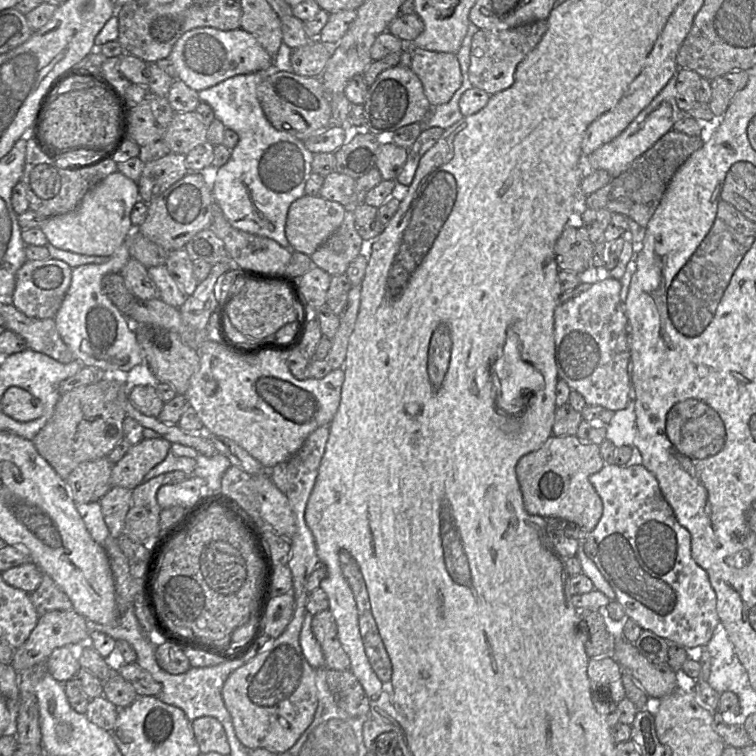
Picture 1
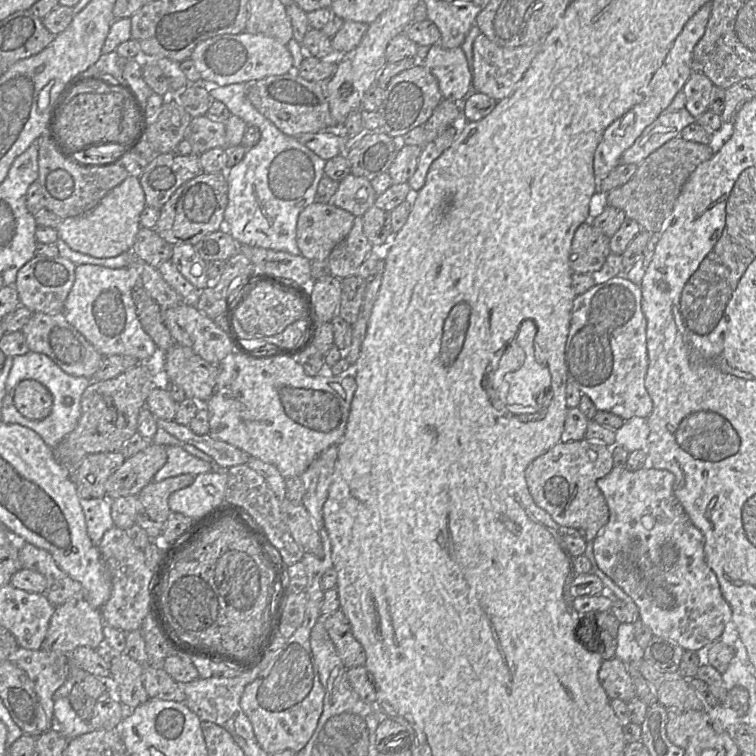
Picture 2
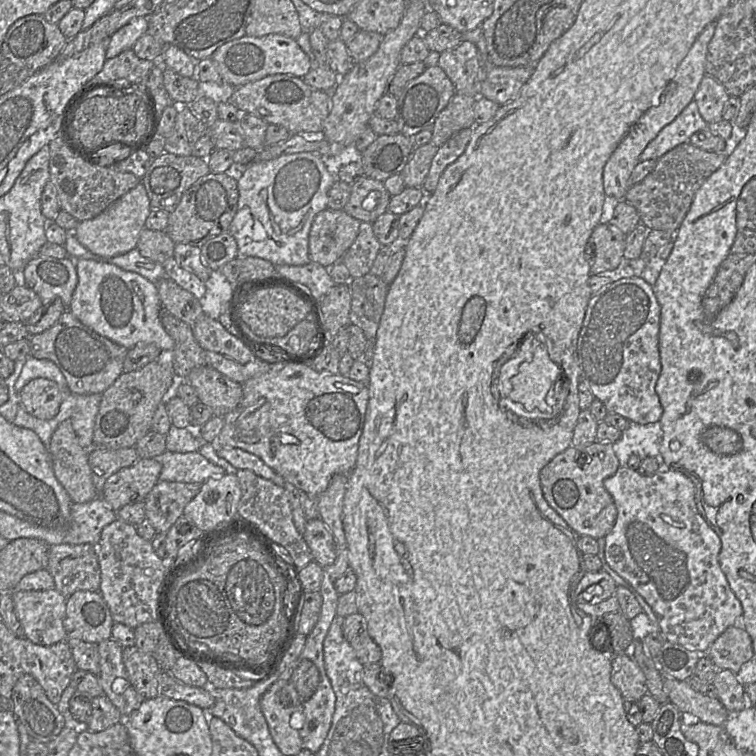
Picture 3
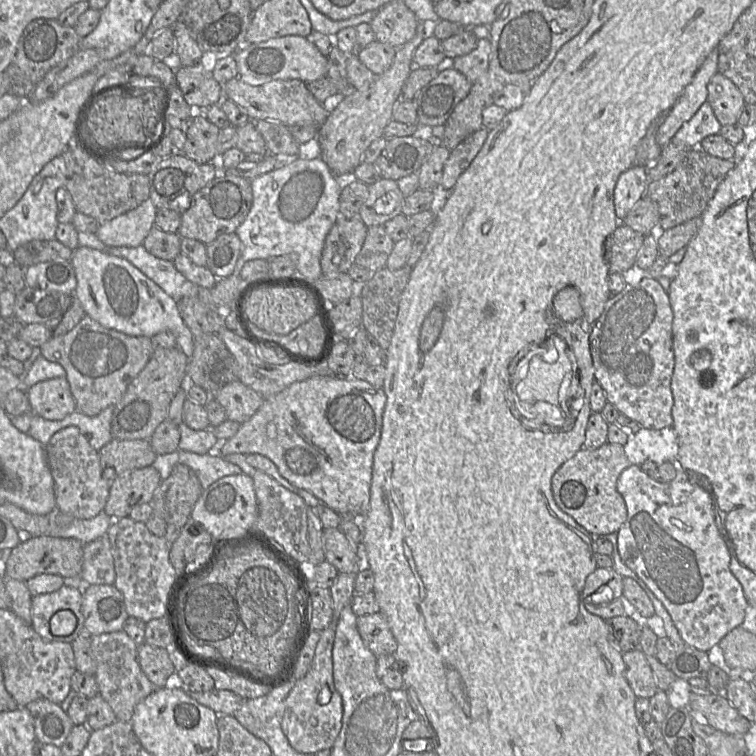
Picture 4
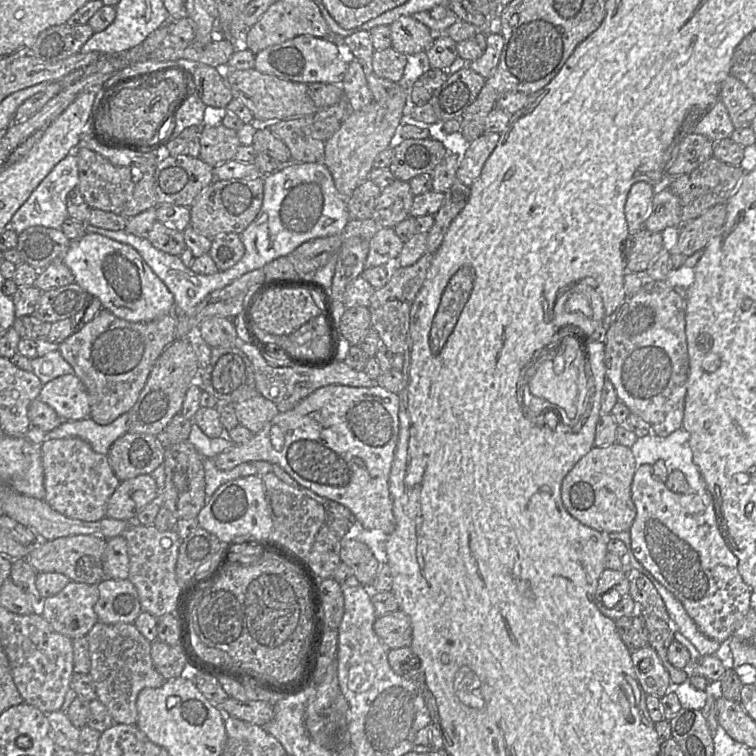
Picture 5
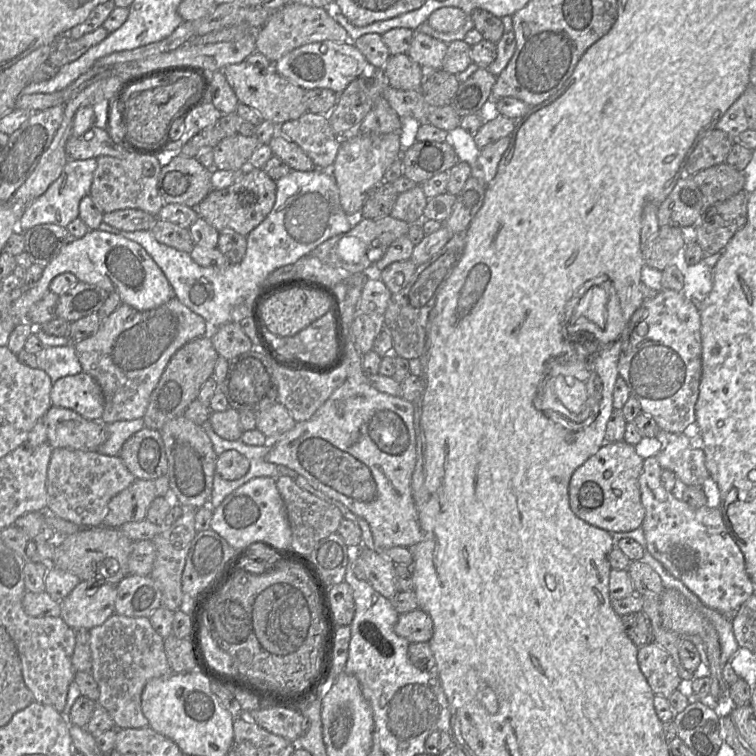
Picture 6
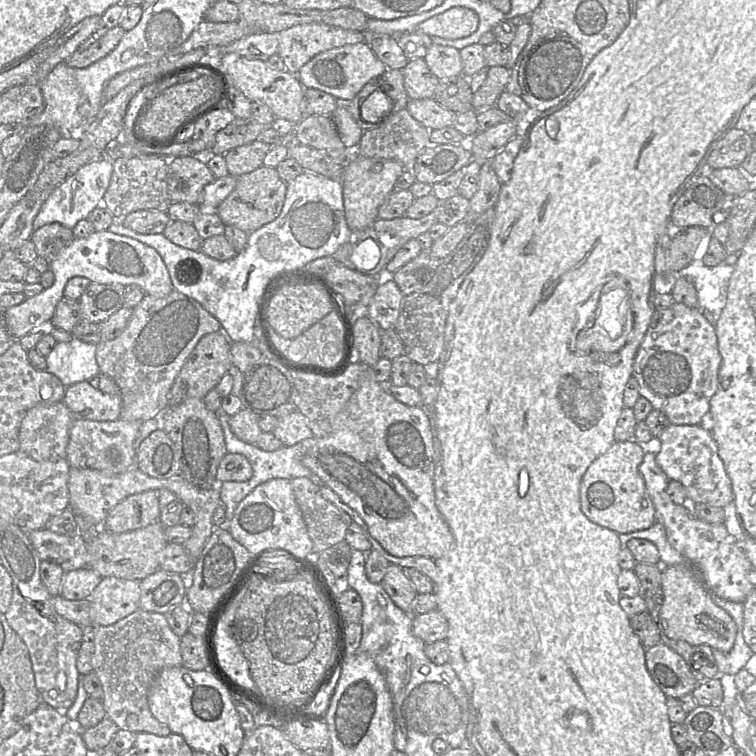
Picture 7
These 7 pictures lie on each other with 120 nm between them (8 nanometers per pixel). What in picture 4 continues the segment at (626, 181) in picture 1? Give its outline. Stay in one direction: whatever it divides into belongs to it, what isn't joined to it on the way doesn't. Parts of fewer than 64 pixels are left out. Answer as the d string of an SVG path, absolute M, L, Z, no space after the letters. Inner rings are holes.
M691 148L671 173L649 181L644 197L651 199L657 205L661 229L670 229L699 217L713 198L718 185L734 167L733 160L709 155L700 148Z

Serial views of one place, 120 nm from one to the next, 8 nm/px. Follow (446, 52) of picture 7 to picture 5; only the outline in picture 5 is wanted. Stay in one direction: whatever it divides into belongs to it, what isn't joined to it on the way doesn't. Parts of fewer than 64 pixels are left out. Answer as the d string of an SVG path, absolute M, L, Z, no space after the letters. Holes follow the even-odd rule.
M401 16L389 25L391 47L404 55L428 50L434 39L430 29L412 16Z

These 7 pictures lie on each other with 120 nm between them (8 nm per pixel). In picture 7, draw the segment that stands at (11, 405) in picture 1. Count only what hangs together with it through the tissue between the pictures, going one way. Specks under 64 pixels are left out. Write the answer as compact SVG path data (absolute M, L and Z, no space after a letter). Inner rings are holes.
M102 372L66 387L62 402L75 418L93 421L115 421L120 418L122 408L118 385Z

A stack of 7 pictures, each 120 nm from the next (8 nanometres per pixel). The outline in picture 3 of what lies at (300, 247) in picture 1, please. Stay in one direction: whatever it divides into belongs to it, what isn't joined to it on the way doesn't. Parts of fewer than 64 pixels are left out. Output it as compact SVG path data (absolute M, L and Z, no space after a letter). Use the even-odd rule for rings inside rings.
M326 208L316 214L309 232L310 261L322 266L340 261L356 239L360 223L343 209Z

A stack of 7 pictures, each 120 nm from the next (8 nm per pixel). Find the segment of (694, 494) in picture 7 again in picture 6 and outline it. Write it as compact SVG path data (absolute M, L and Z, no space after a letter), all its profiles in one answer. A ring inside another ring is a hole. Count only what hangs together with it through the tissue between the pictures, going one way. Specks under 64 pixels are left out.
M660 431L657 435L661 450L657 458L662 469L676 474L681 486L702 486L710 477L702 448L693 448L683 433Z

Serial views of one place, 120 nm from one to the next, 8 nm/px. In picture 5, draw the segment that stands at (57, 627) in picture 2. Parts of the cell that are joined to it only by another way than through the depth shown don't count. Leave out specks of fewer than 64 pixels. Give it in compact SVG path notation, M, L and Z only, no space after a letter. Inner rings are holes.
M107 578L97 584L99 598L94 606L98 622L133 623L142 612L137 590L129 579Z

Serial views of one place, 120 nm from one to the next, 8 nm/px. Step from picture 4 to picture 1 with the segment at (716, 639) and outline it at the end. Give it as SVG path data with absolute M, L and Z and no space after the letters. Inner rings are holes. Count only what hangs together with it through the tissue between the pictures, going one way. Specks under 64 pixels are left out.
M606 464L599 472L590 475L589 481L601 498L603 503L603 513L595 528L582 539L583 550L586 556L596 565L599 572L612 587L615 592L615 601L622 605L626 615L636 621L643 630L650 630L660 637L680 644L684 648L693 648L696 646L705 647L710 641L715 628L721 622L716 609L716 593L711 586L707 572L693 559L691 554L690 533L677 521L672 508L662 495L656 477L642 464L626 466Z

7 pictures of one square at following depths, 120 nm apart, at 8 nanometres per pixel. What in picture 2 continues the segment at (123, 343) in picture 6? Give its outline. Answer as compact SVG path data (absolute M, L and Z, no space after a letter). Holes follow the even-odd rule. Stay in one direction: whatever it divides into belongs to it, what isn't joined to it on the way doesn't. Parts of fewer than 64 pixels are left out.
M62 312L33 313L29 321L22 327L21 332L26 339L29 351L47 355L64 372L73 376L90 379L104 359L104 356L66 320Z

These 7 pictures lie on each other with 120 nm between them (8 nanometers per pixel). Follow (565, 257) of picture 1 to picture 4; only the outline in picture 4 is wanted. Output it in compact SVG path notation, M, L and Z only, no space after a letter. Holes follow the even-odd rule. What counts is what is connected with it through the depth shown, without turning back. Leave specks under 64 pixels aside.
M619 223L605 241L604 254L610 274L622 274L635 265L644 238L645 235Z

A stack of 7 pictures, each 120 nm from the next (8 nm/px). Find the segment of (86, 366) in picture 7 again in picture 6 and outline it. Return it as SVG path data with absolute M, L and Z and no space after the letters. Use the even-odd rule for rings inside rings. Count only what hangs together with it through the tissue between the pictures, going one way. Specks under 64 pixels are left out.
M73 343L66 346L45 347L36 357L38 368L45 371L53 383L62 377L82 372Z

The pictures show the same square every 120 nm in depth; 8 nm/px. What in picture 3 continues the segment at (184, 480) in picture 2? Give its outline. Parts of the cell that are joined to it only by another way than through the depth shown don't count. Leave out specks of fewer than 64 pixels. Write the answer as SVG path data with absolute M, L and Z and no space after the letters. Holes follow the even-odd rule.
M159 481L152 488L143 502L146 519L157 533L167 532L183 516L185 506L200 492L201 485Z

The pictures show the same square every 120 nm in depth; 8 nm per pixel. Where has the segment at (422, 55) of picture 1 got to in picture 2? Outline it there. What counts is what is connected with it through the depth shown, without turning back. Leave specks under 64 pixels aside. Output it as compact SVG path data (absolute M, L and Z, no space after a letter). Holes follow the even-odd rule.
M430 46L420 63L437 80L443 99L460 100L473 90L472 70L460 46L452 49Z

